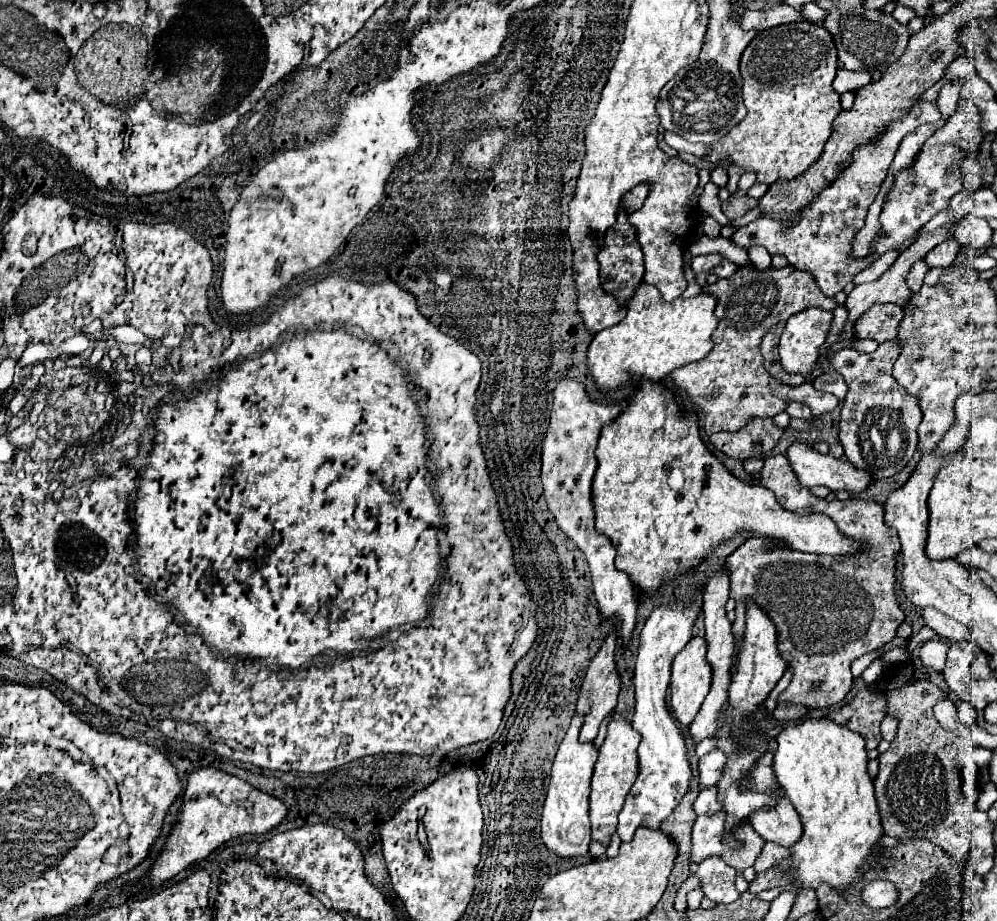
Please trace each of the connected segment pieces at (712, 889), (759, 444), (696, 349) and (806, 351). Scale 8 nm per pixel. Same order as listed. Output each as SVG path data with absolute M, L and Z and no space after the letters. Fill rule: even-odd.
M719 857L705 859L699 863L697 875L703 883L705 897L715 903L733 903L739 899L739 891L735 889L735 875L737 871L725 865Z
M751 419L743 429L735 433L719 431L709 437L709 441L723 453L735 459L749 459L753 455L761 455L773 449L783 429L775 427L771 419Z
M639 285L629 303L627 317L621 323L597 333L589 345L587 369L595 379L599 393L609 395L625 385L635 385L633 375L657 383L671 371L707 357L713 349L713 341L709 339L717 329L713 309L715 299L711 295L665 303L653 285Z
M813 307L787 319L779 341L781 365L787 373L799 373L805 379L811 377L819 359L819 349L825 343L831 317L833 313Z

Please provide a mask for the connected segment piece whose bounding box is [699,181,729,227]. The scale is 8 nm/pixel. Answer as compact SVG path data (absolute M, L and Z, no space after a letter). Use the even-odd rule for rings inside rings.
M707 183L703 187L703 193L699 197L699 207L703 213L711 215L715 221L719 221L723 227L729 227L729 219L721 211L721 201L719 201L719 187L715 183Z

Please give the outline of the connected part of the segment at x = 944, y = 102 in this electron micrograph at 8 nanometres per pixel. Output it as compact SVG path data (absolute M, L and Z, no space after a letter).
M947 83L947 85L939 91L937 105L939 105L939 111L943 113L943 119L947 119L949 115L955 113L957 103L959 103L961 97L963 97L963 85L961 85L961 83Z

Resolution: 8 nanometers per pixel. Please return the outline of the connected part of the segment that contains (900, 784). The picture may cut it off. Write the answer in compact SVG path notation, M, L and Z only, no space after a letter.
M911 681L887 693L887 713L899 721L897 737L891 741L891 747L879 755L879 773L875 777L875 797L879 805L879 813L883 817L883 829L889 837L899 839L929 839L939 845L945 853L949 853L957 861L965 861L969 853L971 833L975 825L971 823L971 811L977 809L977 763L973 759L973 747L967 745L953 731L943 729L933 717L933 705L945 693L933 683Z

